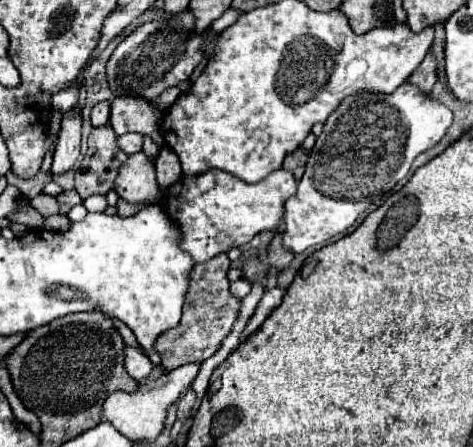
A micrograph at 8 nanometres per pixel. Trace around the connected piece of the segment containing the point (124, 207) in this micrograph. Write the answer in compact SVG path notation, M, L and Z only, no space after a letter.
M118 200L118 214L120 216L134 216L136 212L140 212L144 206L148 206L146 202L140 202L140 204L132 204L132 202L128 202L128 200Z

